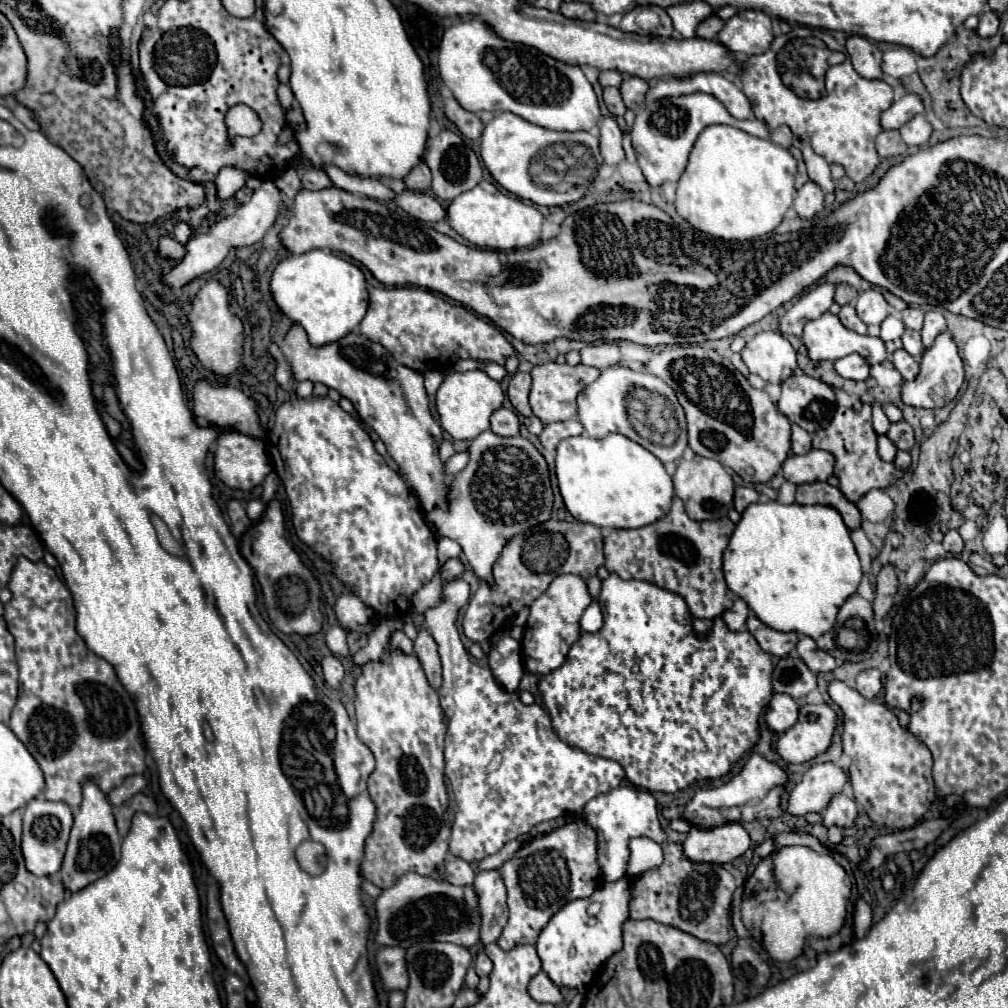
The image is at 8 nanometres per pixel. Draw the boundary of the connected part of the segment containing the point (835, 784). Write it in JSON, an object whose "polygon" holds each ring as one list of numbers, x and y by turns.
{"polygon":[[834,763,812,765,802,779,792,787,788,797,790,815,806,815,812,811,822,813,832,795,840,793,846,783,846,773]]}

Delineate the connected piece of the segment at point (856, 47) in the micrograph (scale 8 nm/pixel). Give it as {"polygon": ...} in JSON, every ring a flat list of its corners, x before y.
{"polygon":[[852,35,846,41,846,51,858,75,864,79,882,79,882,51,872,41]]}

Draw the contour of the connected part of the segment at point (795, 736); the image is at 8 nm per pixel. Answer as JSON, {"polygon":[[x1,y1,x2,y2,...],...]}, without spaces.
{"polygon":[[804,703,798,711,798,721,776,743,778,755,786,763,804,763,824,753,836,729,836,713,826,703]]}

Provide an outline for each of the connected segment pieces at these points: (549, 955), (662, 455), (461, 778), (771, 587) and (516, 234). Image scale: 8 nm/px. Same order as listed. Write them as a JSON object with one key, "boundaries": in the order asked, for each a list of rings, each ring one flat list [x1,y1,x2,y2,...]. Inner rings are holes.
{"boundaries":[[[622,877,614,883,604,883,594,893,594,899,592,897,576,899,564,905,548,921,548,925,538,937,536,949,538,949,538,957,542,959,542,969,556,985,584,991,594,979,596,971,604,965,604,961,616,951,620,951,622,923,628,919,628,903,630,903,630,879],[594,901,602,903,602,909,596,917,588,917,586,907]],[[614,365,600,371,600,377,578,393,578,419,588,437,602,439,608,433,622,433,654,453,662,463,678,461,688,445,686,415,672,387,650,373,628,367],[666,431,668,439,664,439]],[[452,579,444,585,442,603,424,613,426,629,434,637,438,645,438,653,442,659,442,687,438,689,440,705,448,715,448,733,446,733,446,777,450,779,456,813,450,837,450,853,464,861,480,861,488,855,494,855,504,847,504,843,528,833,534,825,556,819,564,813,582,813,584,803,594,799,600,793,608,793,610,789,622,785,624,769,620,763,596,755,588,755,578,747,564,743,554,727,548,711,540,705,524,705,518,693,504,691,490,671,490,667,478,665,466,653,458,631,456,631,456,615,462,605,468,603,470,591,468,583,462,579]],[[770,501,770,503,754,503,752,507,748,507,748,511,742,513,740,523,736,525,736,531,730,537,730,545,724,551,724,575,726,575,726,583,728,583,730,591,736,593,738,597,742,597,748,603,748,607,754,611,754,615,762,623,768,623,768,627,772,627,776,631,796,631,796,633,808,635,812,639,818,639,820,635,828,633,834,627,834,617,836,617,840,605,848,599,848,595,856,593,858,583,862,579,862,569,860,569,860,559,856,555,854,543,850,541,850,531,844,525,840,513,834,507,824,507,824,505,798,505,798,503,782,505,778,501]],[[480,181,476,187,452,199,448,207,448,223,472,245,494,251,510,251,510,249,532,247,534,243,540,241,542,213,516,197,504,195,500,189,494,187,494,183]]]}

